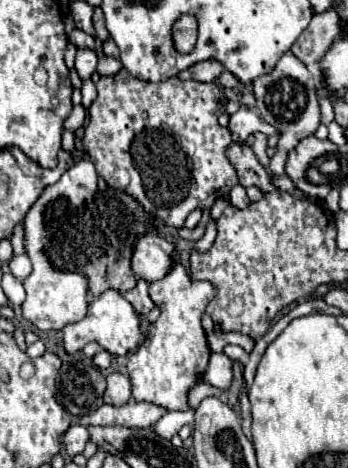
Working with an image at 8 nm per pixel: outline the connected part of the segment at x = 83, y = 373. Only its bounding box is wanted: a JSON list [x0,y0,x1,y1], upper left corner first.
[56,354,106,416]

